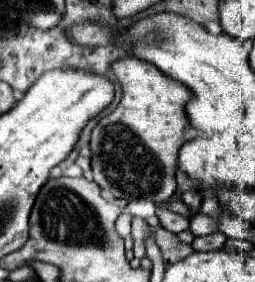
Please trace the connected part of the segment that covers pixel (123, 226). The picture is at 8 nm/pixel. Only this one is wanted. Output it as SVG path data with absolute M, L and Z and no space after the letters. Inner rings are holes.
M125 209L125 211L119 215L119 219L117 219L117 233L119 233L121 237L127 237L127 235L131 233L131 221L133 221L133 215L131 215L129 209Z

